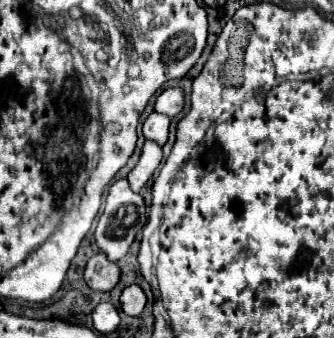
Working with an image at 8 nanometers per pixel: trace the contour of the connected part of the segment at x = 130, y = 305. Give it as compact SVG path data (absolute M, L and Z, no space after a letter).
M128 285L120 295L120 305L126 315L138 317L146 305L146 295L138 285Z

